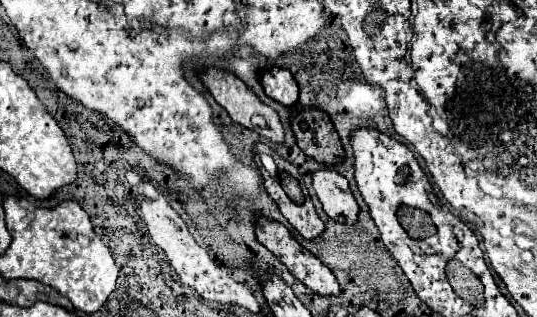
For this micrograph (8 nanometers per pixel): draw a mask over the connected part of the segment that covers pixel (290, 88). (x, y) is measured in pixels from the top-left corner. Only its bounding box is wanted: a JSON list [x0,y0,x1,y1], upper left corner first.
[261,67,299,107]

